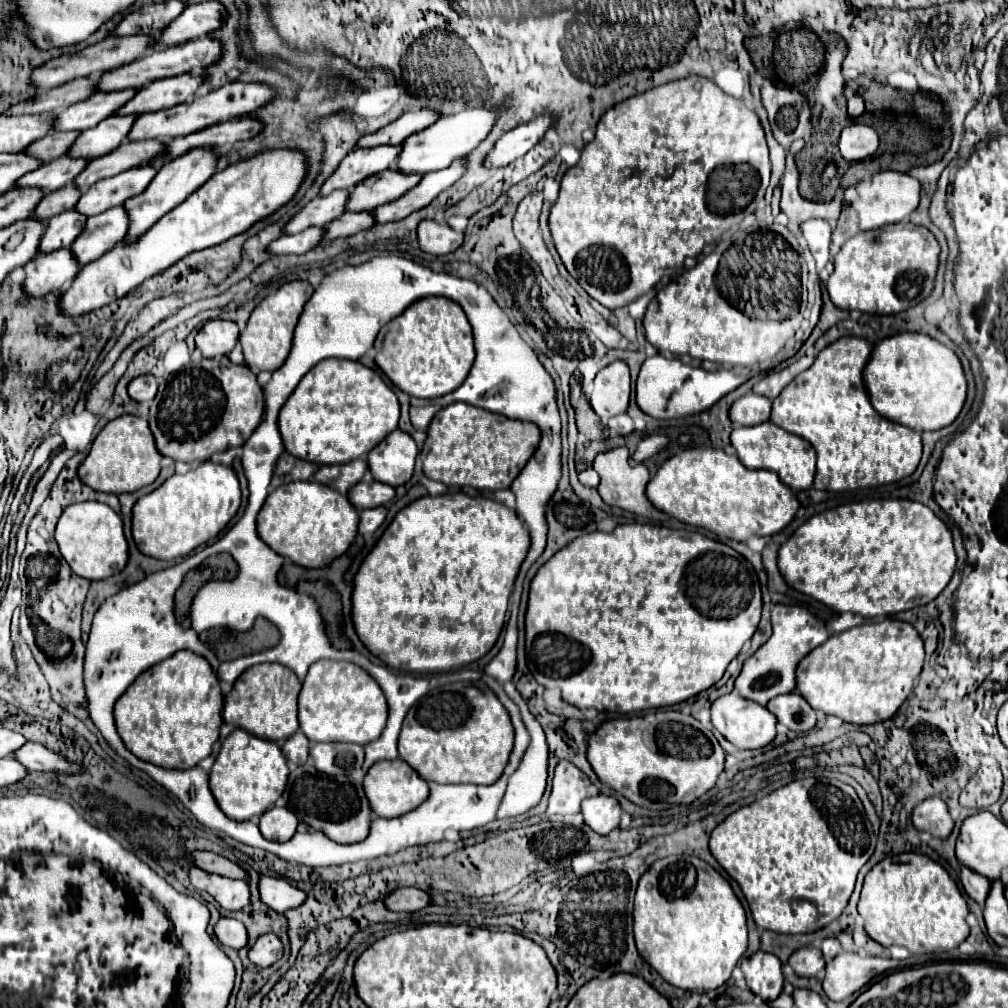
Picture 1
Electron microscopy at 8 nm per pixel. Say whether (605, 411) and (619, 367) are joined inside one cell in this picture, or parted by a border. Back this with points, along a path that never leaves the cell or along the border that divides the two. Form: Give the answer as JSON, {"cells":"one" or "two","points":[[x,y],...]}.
{"cells":"one","points":[[600,410]]}

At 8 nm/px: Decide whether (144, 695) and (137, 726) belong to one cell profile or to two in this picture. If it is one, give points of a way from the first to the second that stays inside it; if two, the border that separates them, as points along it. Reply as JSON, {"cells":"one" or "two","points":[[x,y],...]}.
{"cells":"one","points":[[136,709]]}

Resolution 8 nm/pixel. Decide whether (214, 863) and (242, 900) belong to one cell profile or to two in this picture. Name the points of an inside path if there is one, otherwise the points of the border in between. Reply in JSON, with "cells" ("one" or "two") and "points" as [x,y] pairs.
{"cells":"two","points":[[194,865],[197,868],[200,868],[201,870],[204,870],[208,873],[219,874],[219,876],[225,876],[225,878],[247,881]]}

